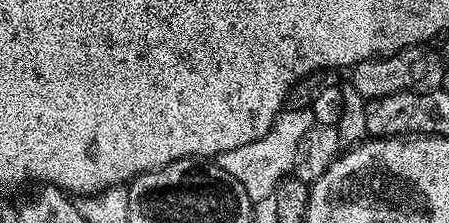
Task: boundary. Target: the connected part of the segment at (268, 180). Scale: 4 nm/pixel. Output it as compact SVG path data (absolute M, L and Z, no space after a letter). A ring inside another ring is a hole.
M310 107L284 109L276 116L271 129L262 138L249 142L246 146L236 147L235 150L221 152L215 158L216 167L242 182L248 197L255 204L261 204L263 200L268 201L279 182L292 173L298 143L314 125L314 112Z

